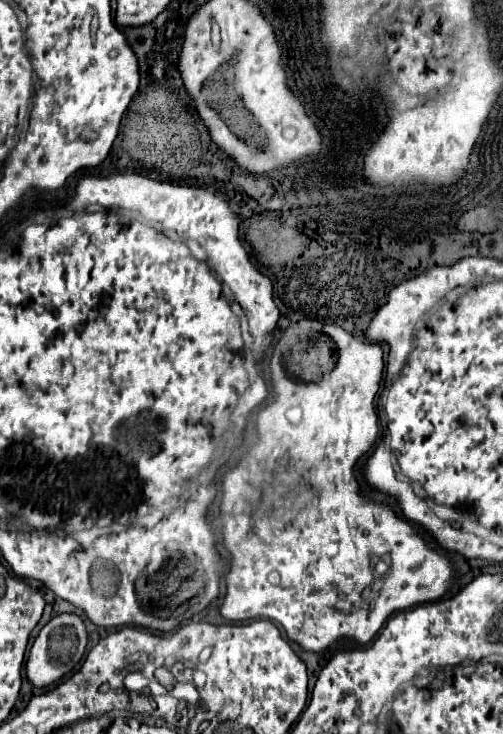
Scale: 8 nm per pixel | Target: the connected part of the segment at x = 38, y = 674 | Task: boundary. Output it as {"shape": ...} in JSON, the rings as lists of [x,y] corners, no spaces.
{"shape":[[[61,613],[55,615],[37,635],[31,651],[29,651],[29,659],[25,665],[27,677],[35,687],[47,687],[55,681],[59,681],[63,675],[69,675],[71,671],[77,669],[83,651],[87,645],[87,631],[85,631],[85,623],[79,615],[75,613]]]}

